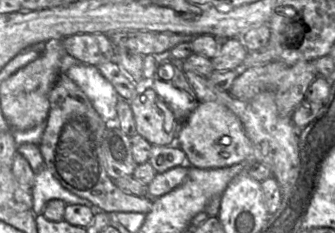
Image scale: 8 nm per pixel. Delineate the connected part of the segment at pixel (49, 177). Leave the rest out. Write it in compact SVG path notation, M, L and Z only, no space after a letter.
M45 166L35 172L31 193L32 211L35 215L43 213L45 205L52 199L60 199L66 204L85 205L91 209L94 215L99 212L105 212L89 200L81 198L64 188Z

